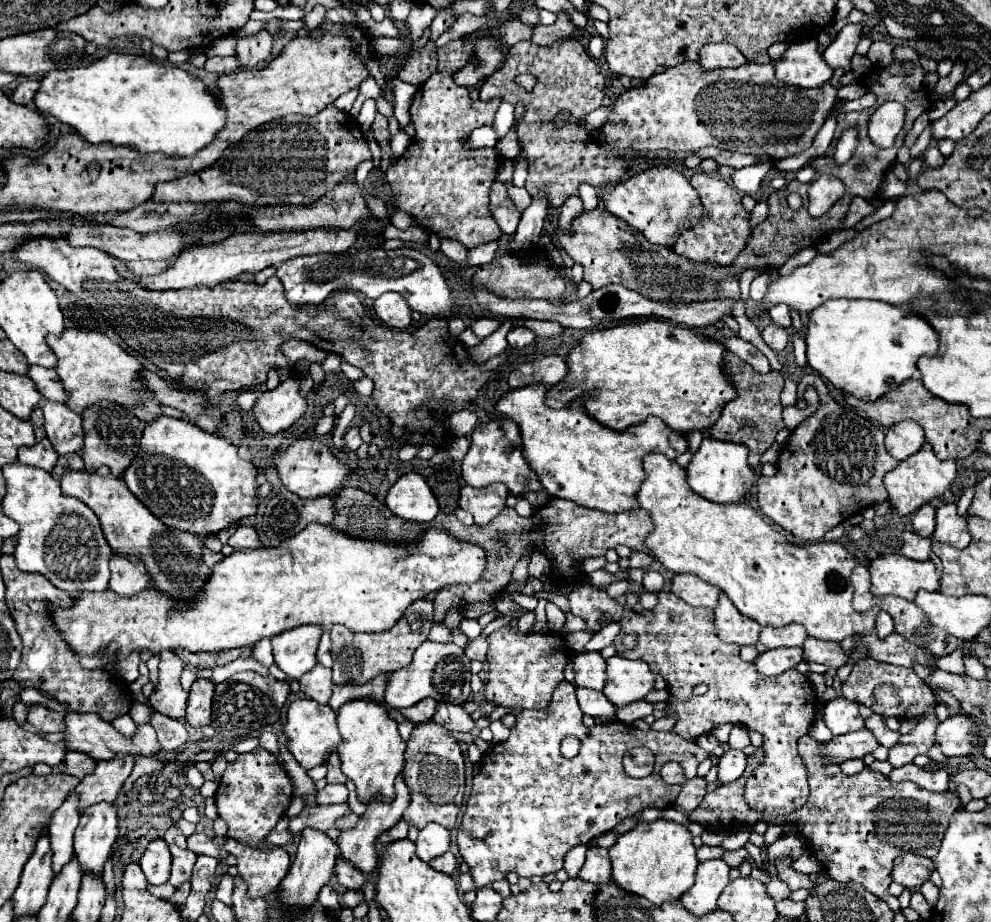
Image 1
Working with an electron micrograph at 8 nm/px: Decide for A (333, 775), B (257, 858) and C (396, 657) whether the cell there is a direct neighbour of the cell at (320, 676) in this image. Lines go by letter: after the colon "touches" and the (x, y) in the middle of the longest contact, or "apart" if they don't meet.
A: apart
B: apart
C: touches (331, 677)

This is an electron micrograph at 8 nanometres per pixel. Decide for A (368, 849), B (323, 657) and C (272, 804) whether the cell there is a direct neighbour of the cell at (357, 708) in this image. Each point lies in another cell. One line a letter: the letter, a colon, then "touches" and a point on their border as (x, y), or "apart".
A: touches (393, 795)
B: apart
C: apart

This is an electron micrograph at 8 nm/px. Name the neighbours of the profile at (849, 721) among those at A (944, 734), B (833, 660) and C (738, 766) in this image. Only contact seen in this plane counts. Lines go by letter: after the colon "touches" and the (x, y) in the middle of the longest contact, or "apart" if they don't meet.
A: apart
B: apart
C: apart

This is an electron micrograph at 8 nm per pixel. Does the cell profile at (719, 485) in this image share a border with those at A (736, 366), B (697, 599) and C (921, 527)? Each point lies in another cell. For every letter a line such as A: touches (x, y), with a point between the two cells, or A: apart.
A: touches (736, 443)
B: apart
C: apart

